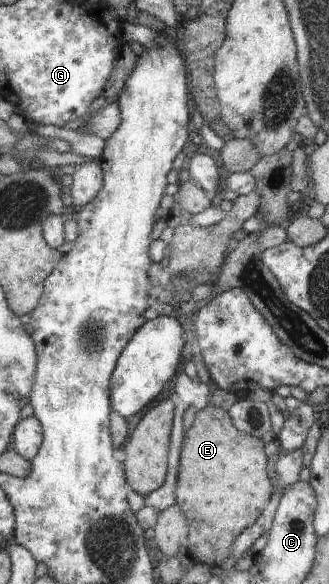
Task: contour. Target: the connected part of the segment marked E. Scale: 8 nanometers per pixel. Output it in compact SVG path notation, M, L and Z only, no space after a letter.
M210 404L197 410L193 425L183 436L175 500L189 526L186 548L200 561L211 561L219 567L233 554L232 547L237 536L246 527L259 522L273 491L272 480L266 473L270 459L270 456L264 453L262 439L240 432L222 407Z

